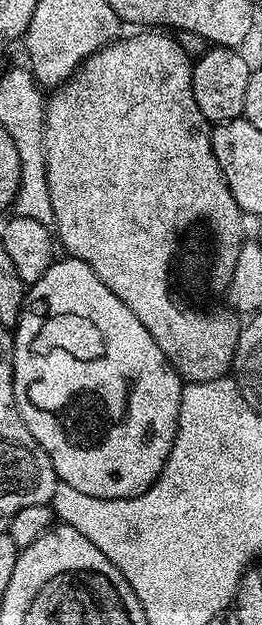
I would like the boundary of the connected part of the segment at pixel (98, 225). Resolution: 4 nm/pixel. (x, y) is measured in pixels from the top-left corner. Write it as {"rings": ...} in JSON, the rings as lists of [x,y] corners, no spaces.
{"rings":[[[137,31],[134,37],[122,36],[120,39],[110,41],[99,51],[95,51],[82,63],[69,80],[58,85],[48,94],[45,102],[45,162],[47,163],[47,191],[51,191],[51,211],[53,212],[53,225],[55,237],[66,250],[68,256],[79,259],[111,287],[127,307],[131,307],[135,319],[151,331],[151,339],[159,343],[159,351],[167,355],[172,363],[173,370],[186,382],[210,381],[226,376],[232,370],[233,356],[239,343],[241,325],[238,318],[228,308],[209,309],[201,308],[197,313],[177,313],[177,305],[169,301],[169,289],[165,289],[165,261],[169,261],[169,253],[173,253],[173,242],[177,242],[177,233],[189,225],[189,221],[205,221],[213,233],[217,233],[217,249],[221,249],[221,257],[217,257],[217,269],[221,269],[221,277],[230,277],[229,269],[235,271],[235,263],[238,262],[240,247],[246,240],[243,214],[231,191],[227,187],[227,179],[219,167],[219,159],[215,159],[215,151],[211,147],[211,135],[213,134],[210,121],[205,118],[203,111],[199,111],[199,103],[195,103],[195,91],[193,90],[193,61],[185,47],[181,46],[176,36],[165,31]]]}

